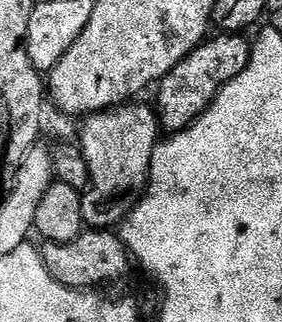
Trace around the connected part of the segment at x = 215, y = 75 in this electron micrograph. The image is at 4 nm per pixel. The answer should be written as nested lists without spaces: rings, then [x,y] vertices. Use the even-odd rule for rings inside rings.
[[[218,32],[215,35],[215,38],[210,36],[203,40],[188,57],[176,64],[176,68],[172,68],[172,72],[168,72],[168,76],[157,83],[156,113],[163,131],[177,132],[191,126],[212,104],[212,100],[216,100],[220,91],[236,80],[244,68],[248,68],[251,39],[238,32]]]

